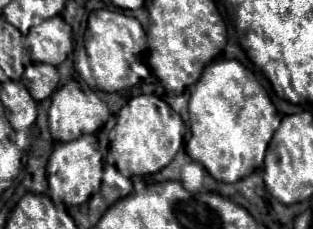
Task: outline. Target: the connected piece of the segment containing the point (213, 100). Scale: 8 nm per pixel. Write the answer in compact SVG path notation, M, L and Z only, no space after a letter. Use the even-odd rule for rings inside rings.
M214 60L204 68L200 82L190 91L188 111L190 138L185 143L186 154L220 182L238 182L260 168L266 146L282 120L254 72L238 60Z

